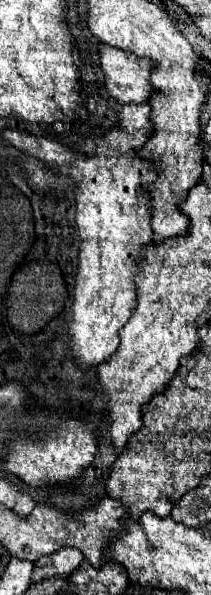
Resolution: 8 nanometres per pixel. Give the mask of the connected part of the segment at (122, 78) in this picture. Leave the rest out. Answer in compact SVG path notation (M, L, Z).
M101 44L101 68L107 74L107 90L119 102L149 102L155 88L149 84L153 60Z

